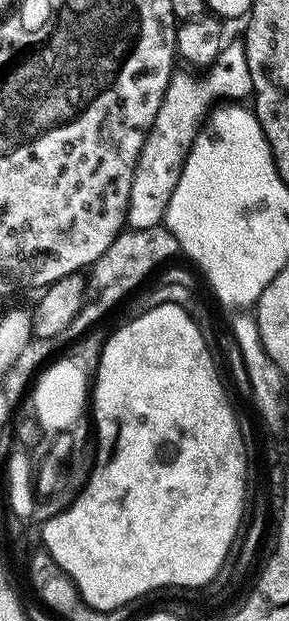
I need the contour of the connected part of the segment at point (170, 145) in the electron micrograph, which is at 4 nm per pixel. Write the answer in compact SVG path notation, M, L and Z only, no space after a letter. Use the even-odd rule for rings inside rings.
M227 40L214 64L201 75L203 77L192 77L182 71L175 72L168 83L168 91L164 91L164 103L160 103L160 111L156 111L156 119L146 133L140 159L136 159L136 175L132 179L132 195L128 199L125 219L131 229L147 229L165 222L168 199L172 199L172 191L176 191L186 153L202 128L206 114L223 99L238 103L253 94L245 40Z

